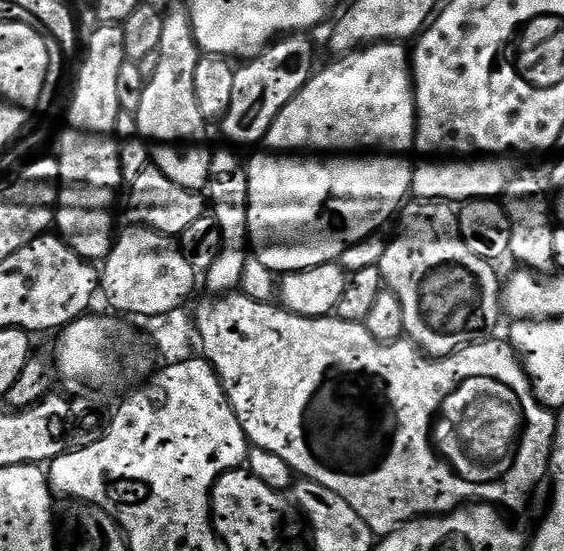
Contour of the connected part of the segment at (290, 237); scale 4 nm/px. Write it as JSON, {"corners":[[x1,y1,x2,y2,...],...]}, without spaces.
{"corners":[[378,42,372,46,355,50,351,54,338,57,333,60,333,63,326,70,320,70,318,69,305,83,304,88,285,105,283,112,279,112,275,124,271,124,271,128,267,132,264,145,266,147,270,146,273,150,334,150,337,155,330,162,300,162,297,158,284,158,281,154,257,154,250,162,249,159,247,162,249,171,249,211,247,212,247,220,249,221,251,250,255,257,277,276,290,274,296,270,315,268,328,262,337,262,341,257,341,253,348,246,364,238,376,235,380,231,377,229,393,213,394,217,402,209,403,203,410,197,413,185,414,163,411,161,410,154,414,149,417,136,417,105,413,99,410,51,404,45,396,42]]}

